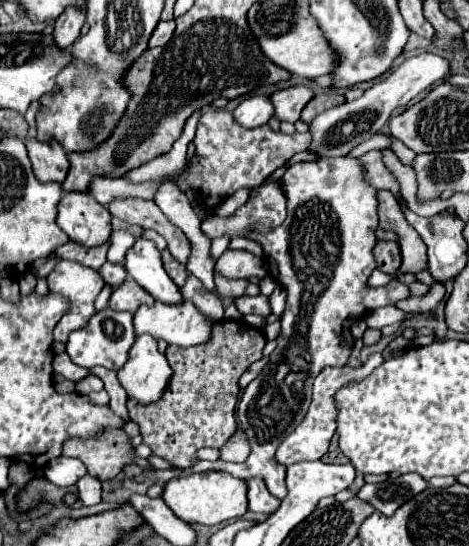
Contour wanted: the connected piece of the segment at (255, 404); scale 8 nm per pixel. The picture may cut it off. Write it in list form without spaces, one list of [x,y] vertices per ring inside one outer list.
[[[322,158],[316,162],[296,162],[288,168],[288,172],[282,176],[282,186],[286,190],[288,198],[288,218],[282,226],[270,230],[268,234],[248,234],[248,238],[256,240],[264,248],[264,256],[270,266],[270,276],[284,286],[286,290],[286,308],[282,314],[282,330],[276,338],[276,350],[270,354],[268,364],[260,372],[260,376],[248,384],[244,390],[240,402],[238,402],[238,422],[240,430],[248,436],[250,454],[244,462],[206,462],[198,460],[190,468],[174,468],[178,472],[178,478],[190,476],[194,472],[208,472],[208,470],[222,470],[236,478],[254,478],[262,476],[266,480],[268,490],[276,498],[286,496],[286,466],[282,466],[274,454],[278,446],[282,444],[282,438],[286,438],[294,428],[302,422],[302,418],[308,412],[310,400],[312,400],[312,384],[314,378],[324,370],[326,366],[342,366],[348,362],[350,350],[342,344],[342,322],[352,318],[360,320],[370,310],[396,304],[398,300],[410,298],[410,290],[406,284],[392,280],[386,286],[372,288],[368,286],[368,276],[376,268],[372,248],[376,242],[376,228],[378,228],[378,202],[376,202],[376,188],[364,182],[362,168],[356,158]]]

